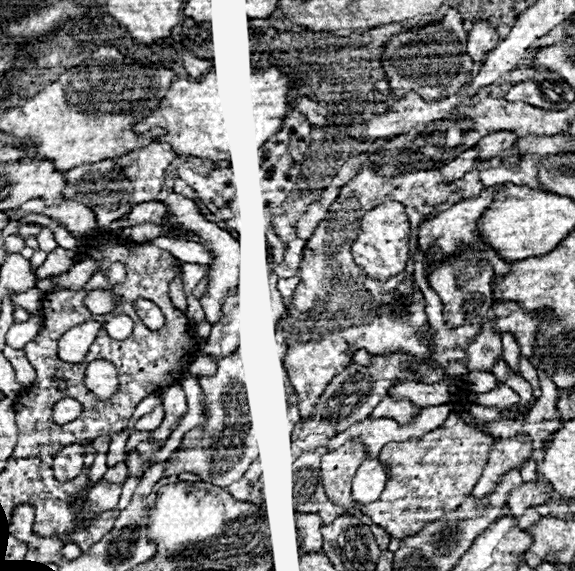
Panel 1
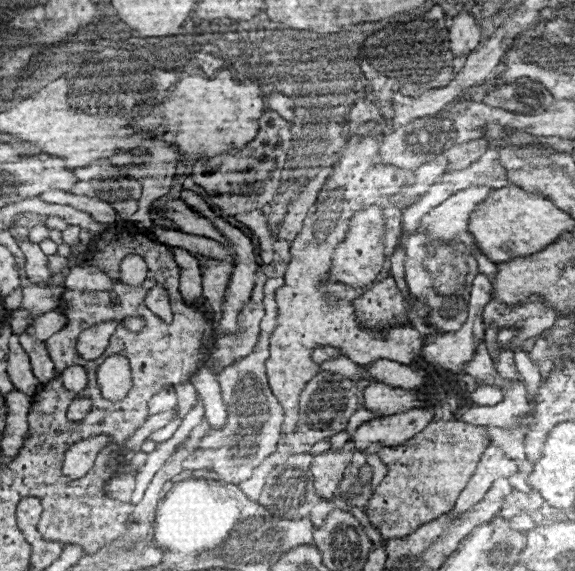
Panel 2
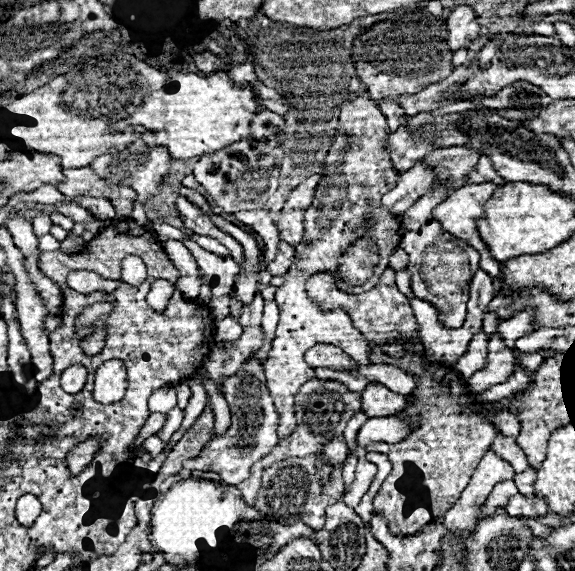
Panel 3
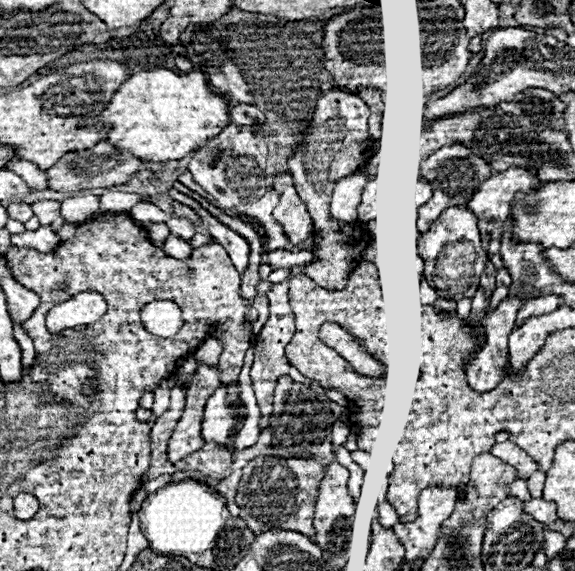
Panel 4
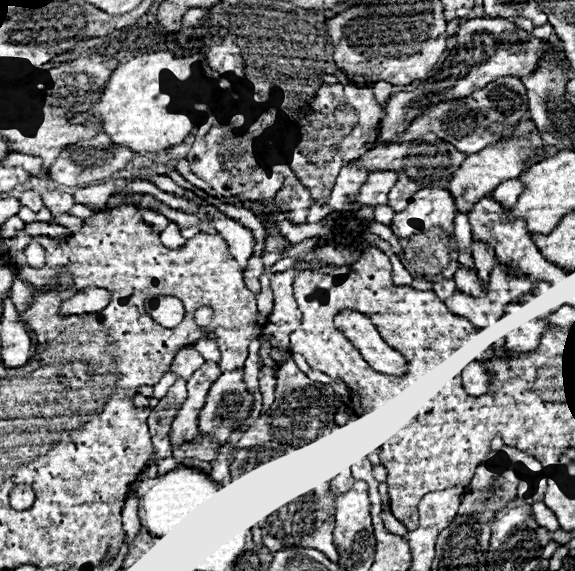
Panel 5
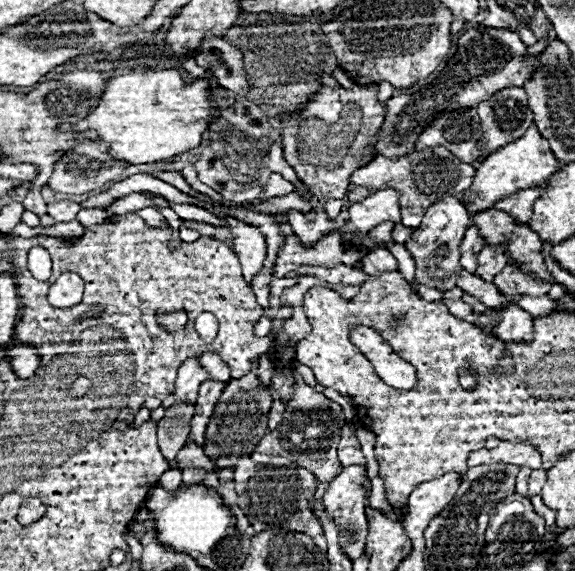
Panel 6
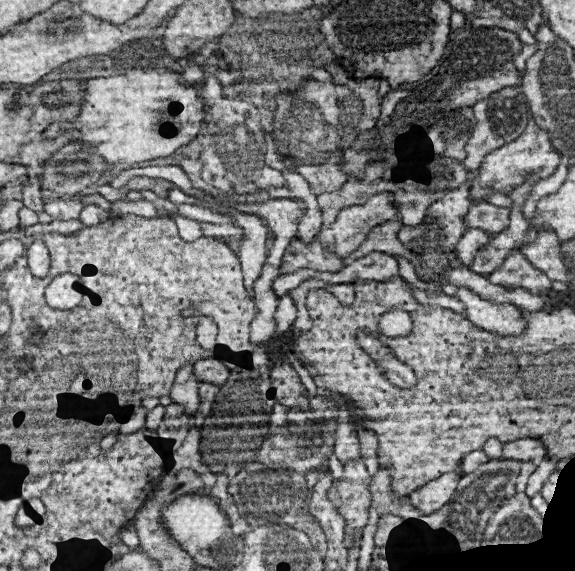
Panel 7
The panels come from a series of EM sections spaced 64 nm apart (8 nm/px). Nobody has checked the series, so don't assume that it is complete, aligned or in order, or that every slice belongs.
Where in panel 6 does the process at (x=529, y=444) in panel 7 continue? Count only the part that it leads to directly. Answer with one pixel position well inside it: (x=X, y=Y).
(x=520, y=453)

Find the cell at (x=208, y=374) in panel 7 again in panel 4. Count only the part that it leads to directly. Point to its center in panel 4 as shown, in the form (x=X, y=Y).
(x=208, y=354)

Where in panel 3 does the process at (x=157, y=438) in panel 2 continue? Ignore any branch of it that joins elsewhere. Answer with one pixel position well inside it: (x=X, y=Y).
(x=174, y=419)

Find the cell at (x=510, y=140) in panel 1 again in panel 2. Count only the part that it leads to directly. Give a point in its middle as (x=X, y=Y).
(x=463, y=157)

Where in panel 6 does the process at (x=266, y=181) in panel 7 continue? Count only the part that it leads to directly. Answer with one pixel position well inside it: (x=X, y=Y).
(x=276, y=186)

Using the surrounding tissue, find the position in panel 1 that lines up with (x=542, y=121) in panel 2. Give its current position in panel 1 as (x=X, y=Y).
(x=562, y=117)

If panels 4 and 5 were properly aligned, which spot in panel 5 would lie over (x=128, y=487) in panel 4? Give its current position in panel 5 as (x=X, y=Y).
(x=125, y=474)

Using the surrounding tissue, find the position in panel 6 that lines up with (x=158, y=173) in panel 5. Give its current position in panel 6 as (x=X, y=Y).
(x=164, y=182)

